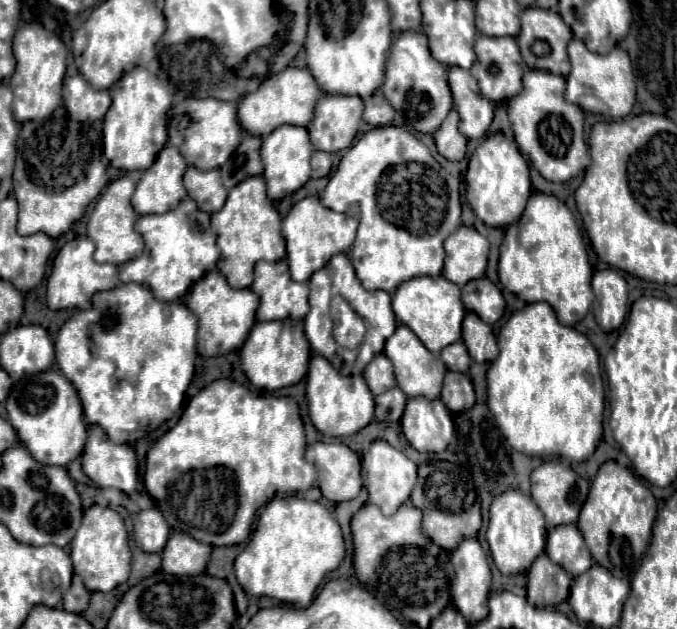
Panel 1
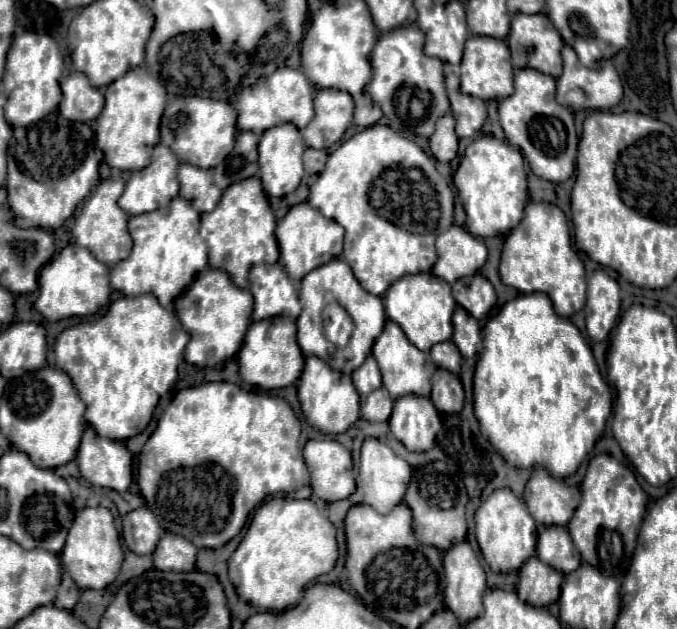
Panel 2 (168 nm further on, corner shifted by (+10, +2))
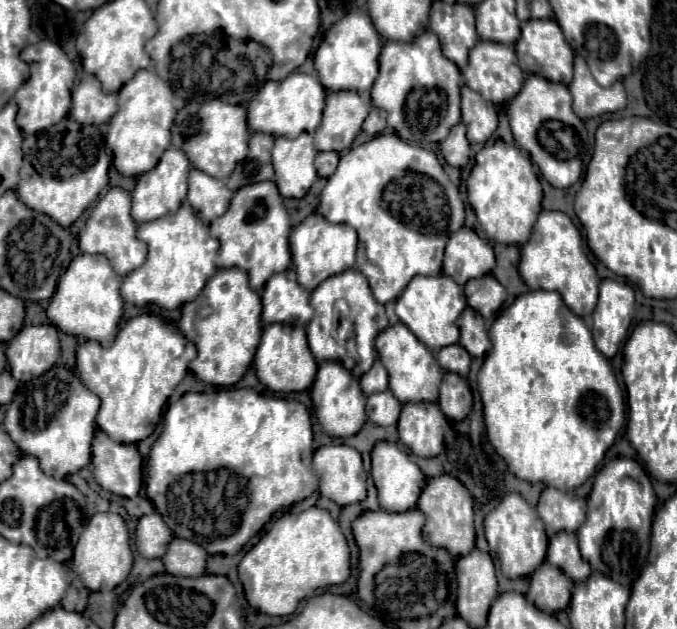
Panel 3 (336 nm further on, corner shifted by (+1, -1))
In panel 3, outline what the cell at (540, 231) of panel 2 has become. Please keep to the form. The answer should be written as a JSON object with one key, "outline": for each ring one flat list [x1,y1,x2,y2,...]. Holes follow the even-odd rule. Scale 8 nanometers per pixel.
{"outline":[[542,210,532,228,530,240,522,246,520,258,520,276,532,290,554,290,560,292,566,306,578,316,590,316,598,300,600,278,596,268,588,260,582,248,582,236,570,216,564,212]]}

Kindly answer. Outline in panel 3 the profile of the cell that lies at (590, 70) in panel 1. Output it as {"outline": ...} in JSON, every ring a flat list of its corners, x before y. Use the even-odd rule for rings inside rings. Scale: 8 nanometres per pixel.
{"outline":[[576,56,574,60,574,80,568,84,568,90,574,98,574,112,580,120,620,112,626,108,626,92,622,82,602,88,590,76,588,64,582,60,582,56]]}

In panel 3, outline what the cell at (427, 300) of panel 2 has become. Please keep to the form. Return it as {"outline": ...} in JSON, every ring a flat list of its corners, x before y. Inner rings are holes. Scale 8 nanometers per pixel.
{"outline":[[414,276,406,290,396,300,398,318,414,332,414,336,430,350,458,342,458,316,466,308,466,296,462,286,454,284,448,276]]}

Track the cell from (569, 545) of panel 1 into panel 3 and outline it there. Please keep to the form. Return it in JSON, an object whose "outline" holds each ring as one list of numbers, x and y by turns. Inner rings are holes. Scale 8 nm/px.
{"outline":[[558,532,550,538,546,560,556,568,562,568,562,572,566,572,566,576,570,576,574,582,586,580,586,576,592,572,590,564,580,556,576,534,570,532]]}

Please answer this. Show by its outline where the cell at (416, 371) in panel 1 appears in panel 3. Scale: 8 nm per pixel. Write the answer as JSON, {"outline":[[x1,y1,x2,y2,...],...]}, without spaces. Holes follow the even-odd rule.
{"outline":[[398,322,388,326,376,336,376,350,380,362,388,370,388,388,394,396,402,402,436,402,438,400,438,386,442,382,442,368,438,366,434,354,406,328,406,324]]}

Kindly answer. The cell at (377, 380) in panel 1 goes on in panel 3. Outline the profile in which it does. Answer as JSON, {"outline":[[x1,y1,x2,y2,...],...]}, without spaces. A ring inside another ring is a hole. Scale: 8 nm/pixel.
{"outline":[[376,360,374,366,360,378,360,384,362,384,364,396,388,390,388,372,386,372,386,368,382,368,380,360]]}

